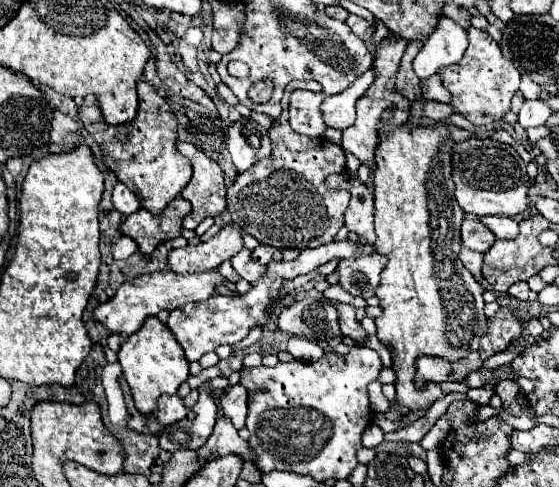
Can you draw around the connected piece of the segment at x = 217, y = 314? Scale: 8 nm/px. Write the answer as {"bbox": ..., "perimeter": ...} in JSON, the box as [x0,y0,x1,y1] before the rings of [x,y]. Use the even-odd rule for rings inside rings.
{"bbox":[169,239,375,361],"perimeter":[[[349,239],[341,243],[329,243],[321,245],[317,249],[303,249],[295,261],[281,261],[281,263],[269,263],[267,273],[261,281],[253,281],[251,289],[247,293],[233,293],[233,295],[211,295],[207,301],[201,303],[187,303],[171,311],[169,315],[169,329],[177,337],[179,345],[185,351],[187,361],[199,361],[205,353],[215,351],[219,345],[233,345],[249,335],[253,327],[263,327],[271,319],[275,311],[275,301],[279,299],[279,293],[285,285],[285,281],[295,279],[297,275],[311,273],[319,265],[331,261],[331,259],[343,259],[343,257],[359,257],[359,255],[371,255],[375,253],[373,245],[365,245],[363,249],[357,243],[351,243]]]}

